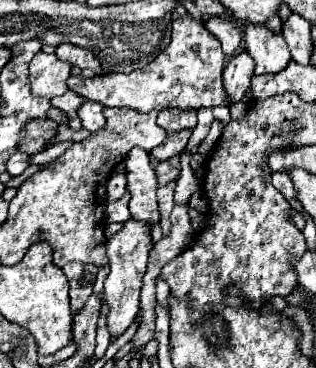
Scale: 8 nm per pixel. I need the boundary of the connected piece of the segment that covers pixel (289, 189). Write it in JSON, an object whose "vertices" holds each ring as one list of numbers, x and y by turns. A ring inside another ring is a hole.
{"vertices":[[272,173,272,183,274,183,274,187,284,195,286,201,298,199,296,187,294,187,294,183,290,181,290,177,288,177,286,173]]}

